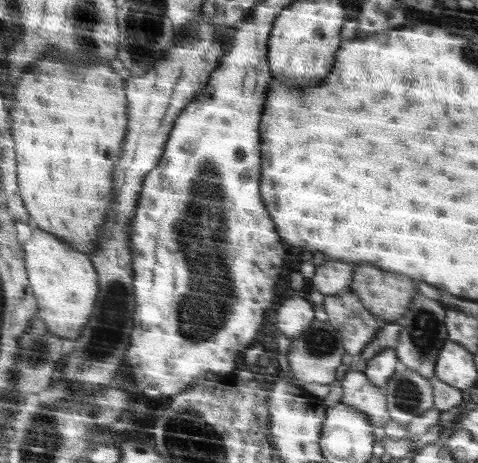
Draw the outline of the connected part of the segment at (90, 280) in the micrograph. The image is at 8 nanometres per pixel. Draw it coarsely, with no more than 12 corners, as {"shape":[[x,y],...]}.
{"shape":[[35,227],[24,245],[50,330],[78,338],[96,310],[95,263]]}

